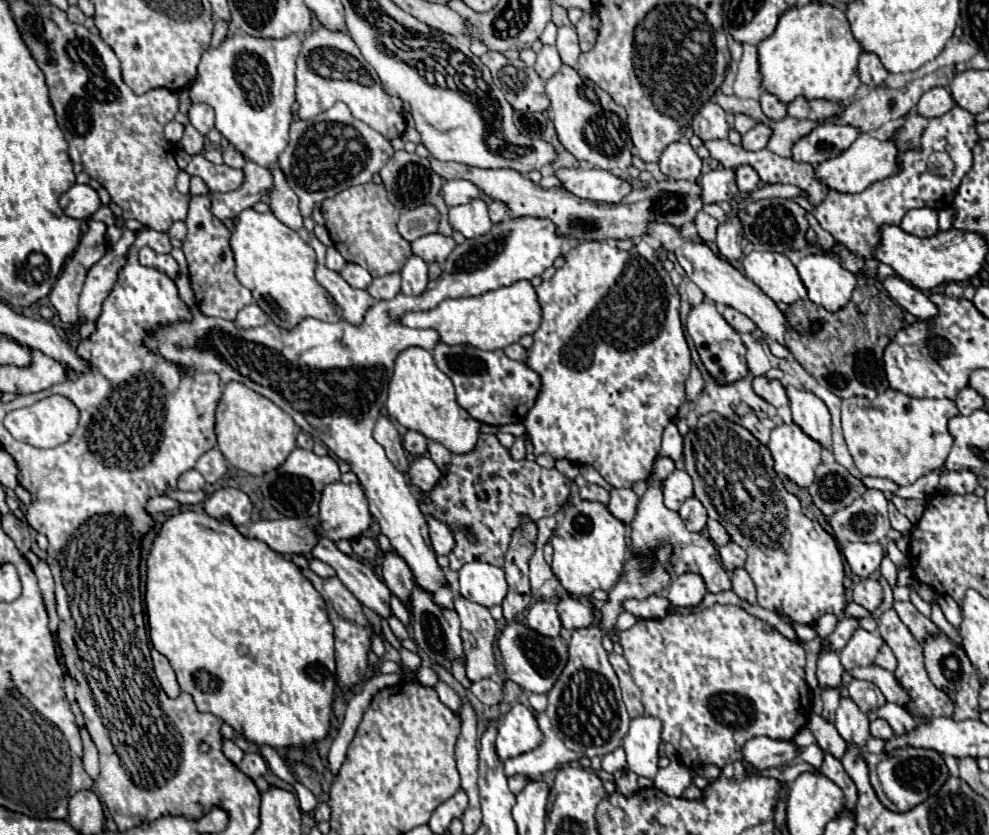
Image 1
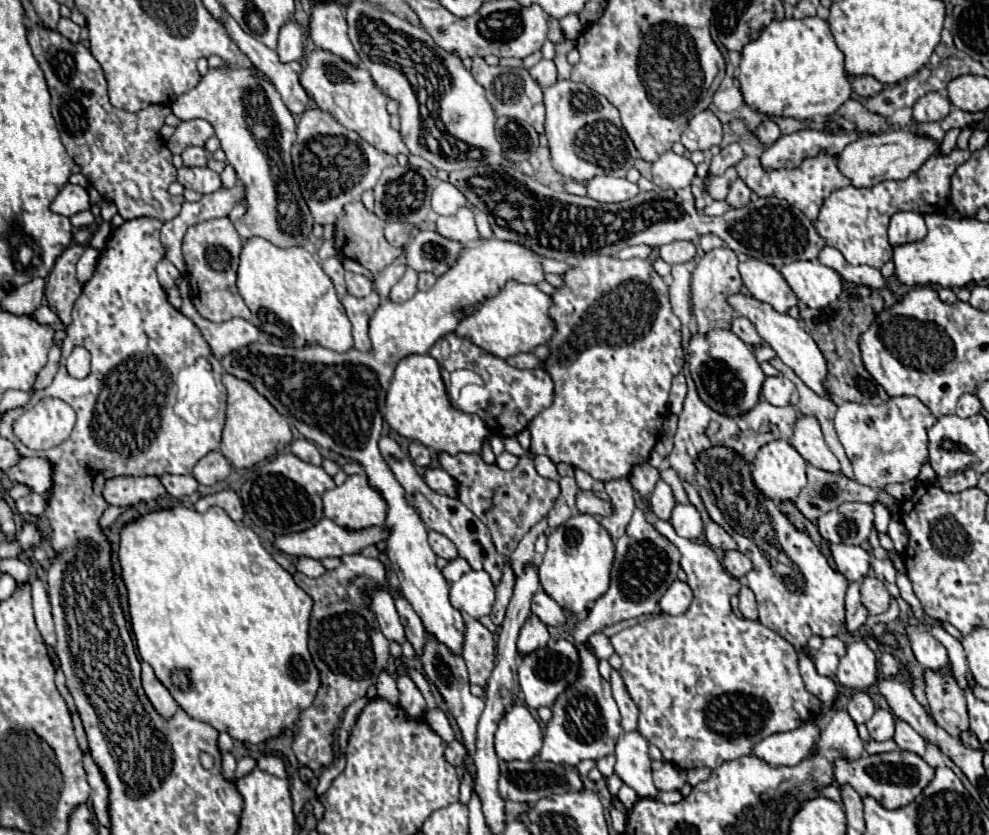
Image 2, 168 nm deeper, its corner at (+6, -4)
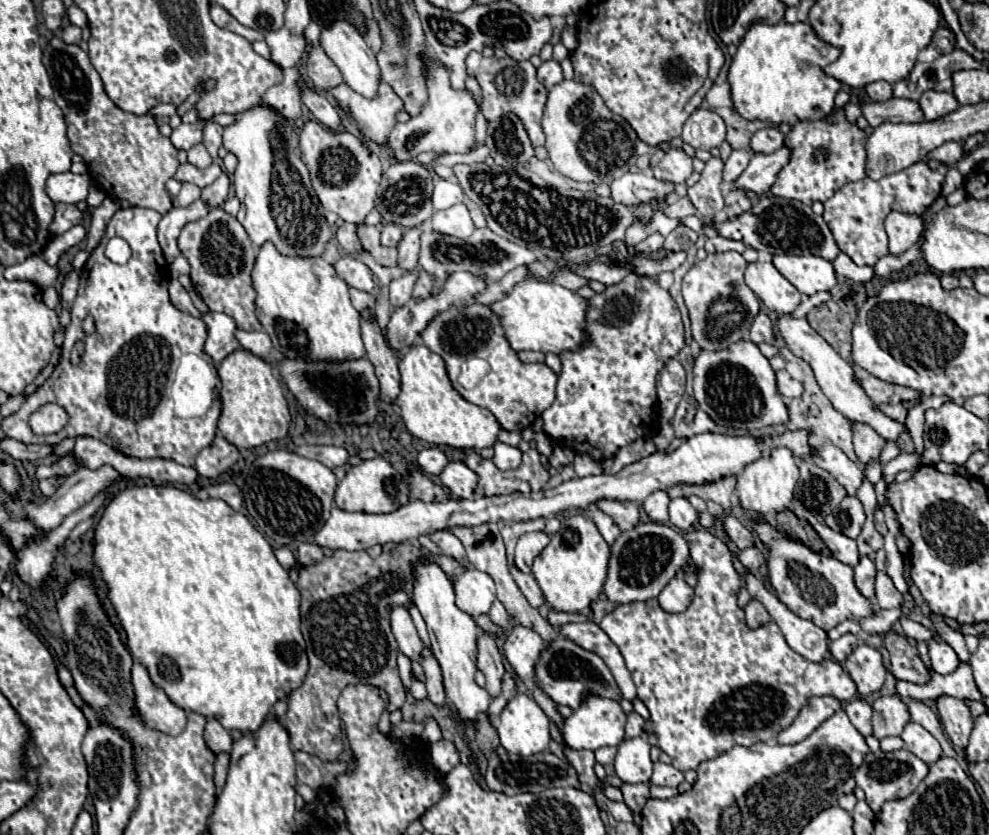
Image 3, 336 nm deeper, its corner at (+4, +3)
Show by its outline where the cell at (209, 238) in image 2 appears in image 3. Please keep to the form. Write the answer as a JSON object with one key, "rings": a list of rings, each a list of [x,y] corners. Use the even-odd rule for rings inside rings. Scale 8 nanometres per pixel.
{"rings":[[[221,207],[211,209],[207,217],[187,223],[179,235],[179,251],[191,265],[191,281],[211,311],[225,313],[235,319],[243,331],[261,331],[255,315],[255,289],[251,287],[251,271],[255,265],[255,249],[243,225],[227,215]]]}

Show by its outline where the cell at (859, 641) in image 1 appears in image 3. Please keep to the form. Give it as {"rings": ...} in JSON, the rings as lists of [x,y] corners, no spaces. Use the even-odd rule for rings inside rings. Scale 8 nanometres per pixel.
{"rings":[[[861,643],[845,661],[843,669],[855,681],[861,697],[877,693],[885,683],[885,669],[881,663],[881,653],[865,643]]]}

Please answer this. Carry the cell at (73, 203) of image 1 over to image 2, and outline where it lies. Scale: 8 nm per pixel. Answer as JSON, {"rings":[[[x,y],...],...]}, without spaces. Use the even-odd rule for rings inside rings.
{"rings":[[[65,184],[65,188],[57,194],[57,198],[53,200],[51,204],[51,210],[55,214],[61,214],[61,216],[67,216],[71,218],[73,214],[77,212],[83,212],[83,210],[89,210],[89,194],[85,188],[81,186],[73,186],[73,184]]]}

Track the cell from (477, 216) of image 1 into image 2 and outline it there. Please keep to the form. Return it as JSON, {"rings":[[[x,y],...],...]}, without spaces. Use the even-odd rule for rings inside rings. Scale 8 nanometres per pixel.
{"rings":[[[461,208],[453,216],[439,216],[437,222],[437,232],[449,240],[457,240],[461,244],[469,244],[479,240],[479,232],[475,226],[475,216],[469,208]]]}

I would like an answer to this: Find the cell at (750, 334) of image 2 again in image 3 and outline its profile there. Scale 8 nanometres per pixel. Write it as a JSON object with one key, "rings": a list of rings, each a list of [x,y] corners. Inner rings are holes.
{"rings":[[[761,311],[751,325],[751,341],[753,343],[775,343],[775,331],[771,329],[771,319]]]}

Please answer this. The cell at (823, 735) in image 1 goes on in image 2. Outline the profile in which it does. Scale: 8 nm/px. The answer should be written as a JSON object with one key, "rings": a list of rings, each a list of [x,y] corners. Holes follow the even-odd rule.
{"rings":[[[893,750],[877,756],[863,754],[859,760],[853,760],[853,762],[837,758],[833,766],[835,766],[833,768],[835,780],[839,784],[841,782],[851,784],[861,796],[873,796],[887,810],[897,810],[911,804],[925,790],[925,786],[933,780],[933,774],[935,774],[935,768],[931,768],[921,756],[905,750]]]}

